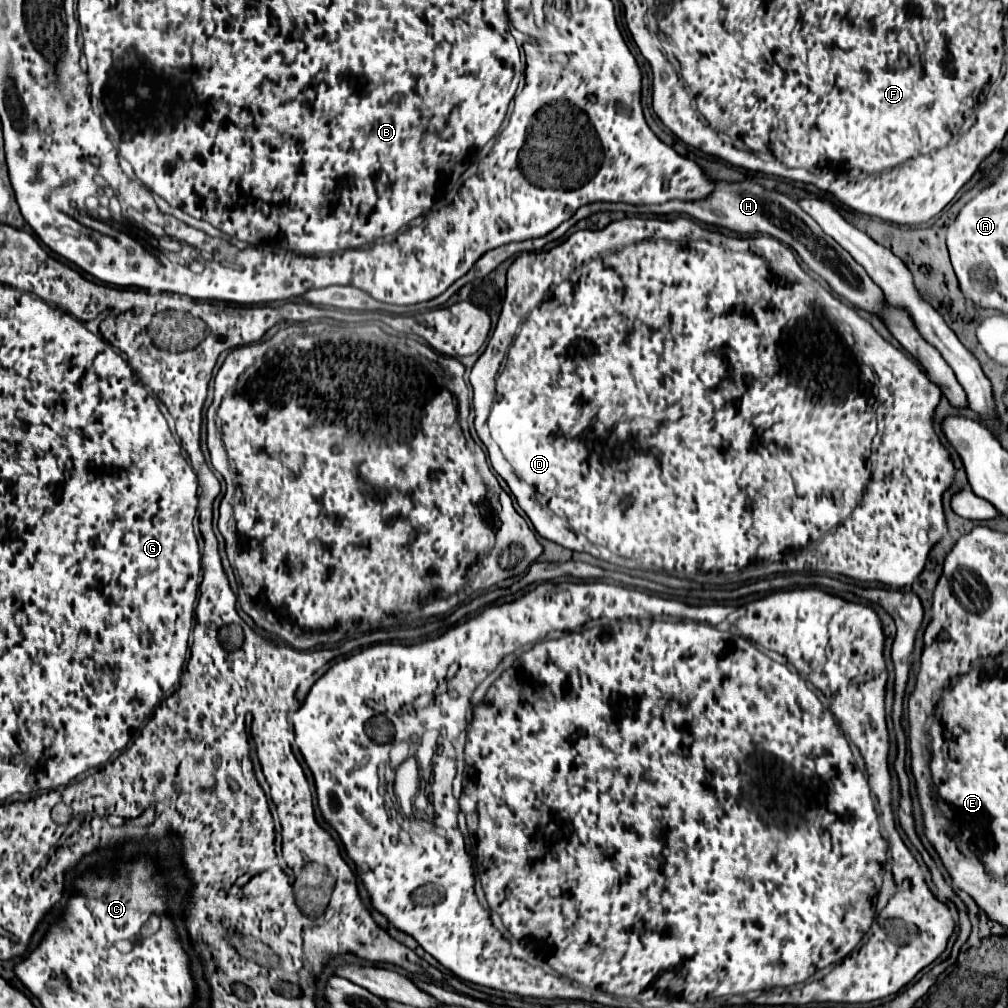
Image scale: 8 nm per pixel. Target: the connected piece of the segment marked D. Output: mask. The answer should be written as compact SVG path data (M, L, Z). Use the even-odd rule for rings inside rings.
M634 216L611 222L603 230L579 230L579 232L571 234L565 242L561 242L559 246L555 246L555 248L551 248L547 252L523 252L523 254L519 254L515 258L515 262L507 270L507 294L505 294L501 316L499 316L499 324L497 324L491 340L487 342L485 352L479 356L479 360L475 362L475 366L471 370L471 386L473 386L475 430L477 430L479 438L481 438L481 442L487 446L493 470L507 482L507 486L509 486L511 494L515 496L517 504L525 510L525 514L533 522L533 528L543 538L549 538L549 540L553 540L553 542L557 542L557 544L561 544L561 546L569 550L587 552L587 554L591 554L595 558L609 560L609 562L619 566L643 571L659 570L663 573L673 574L673 576L687 578L687 580L695 580L695 582L701 582L701 584L745 582L745 580L751 580L751 578L767 578L767 576L779 574L779 572L781 574L785 574L785 572L823 572L823 574L847 576L847 578L853 578L853 580L859 580L859 582L881 582L885 586L891 586L891 588L899 590L899 588L905 588L905 586L909 586L909 584L913 584L917 580L917 576L925 568L925 562L927 562L927 556L929 556L931 548L947 534L947 522L945 522L941 498L943 498L943 492L955 480L955 466L953 466L949 450L941 444L941 440L939 440L939 436L935 434L935 428L933 428L933 416L935 416L935 408L937 408L939 398L941 398L941 390L927 378L927 374L923 370L919 370L919 366L913 360L909 360L901 350L897 350L887 340L883 340L875 332L875 328L859 315L856 308L843 304L837 296L832 294L828 287L806 274L799 266L795 254L785 244L781 244L779 240L775 240L771 236L735 238L719 234L719 232L709 232L709 230L701 228L699 224L695 224L689 218L659 220L657 217ZM859 350L863 350L862 362L873 368L875 374L877 374L877 385L879 385L877 404L879 404L879 410L889 410L876 411L877 416L875 416L875 406L873 406L871 382L865 382L865 366L863 366L863 376L861 376L861 360L855 358L857 356L855 352L859 352ZM779 356L783 356L787 362L781 362ZM805 374L809 374L809 390L805 390ZM485 418L489 418L491 434L489 434L489 430L485 430Z

